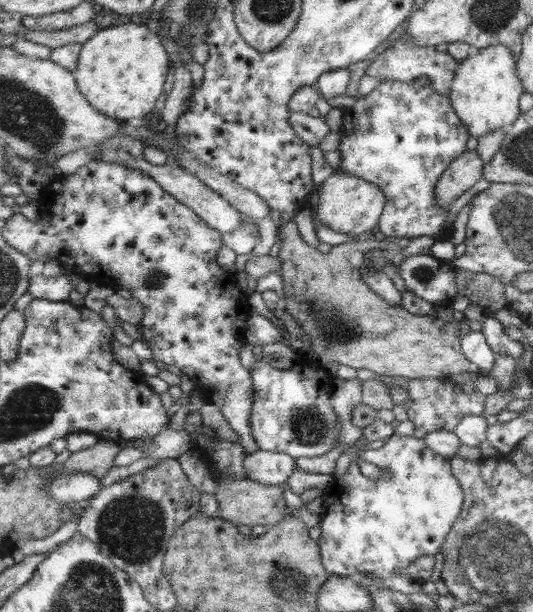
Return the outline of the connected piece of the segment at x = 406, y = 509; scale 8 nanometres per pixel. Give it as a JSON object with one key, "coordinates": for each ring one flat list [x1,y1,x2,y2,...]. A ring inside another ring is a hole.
{"coordinates":[[394,433,381,445,369,446,362,459,378,468,388,468,390,477,368,478,362,475,356,464,348,475,334,477,319,498,316,509,321,514,322,535,318,540,323,563,330,575,357,576,372,572,379,578,390,578,396,570,404,571,422,555,435,555,451,533,460,517,464,493,460,490,460,480,452,471,451,459,437,455,428,447,425,438,400,436]]}

